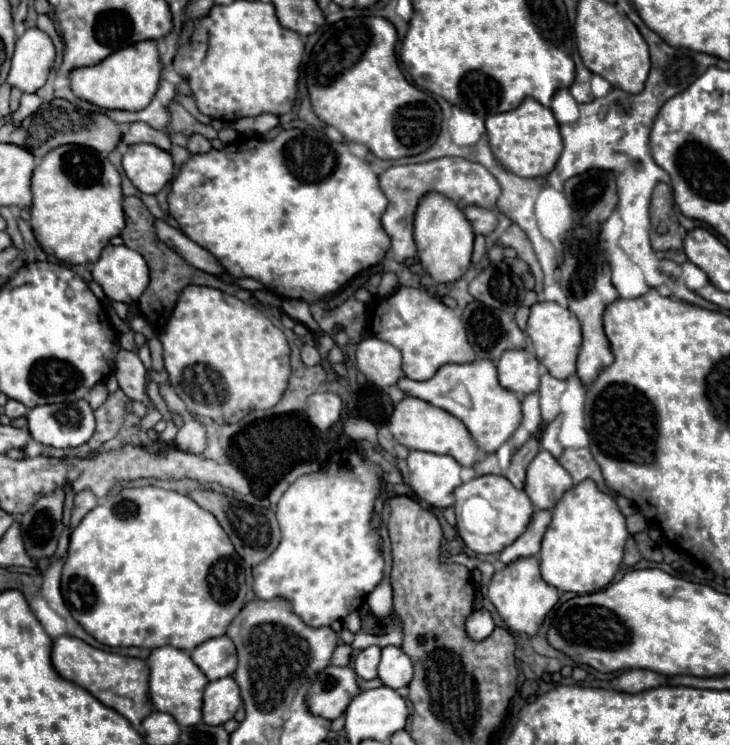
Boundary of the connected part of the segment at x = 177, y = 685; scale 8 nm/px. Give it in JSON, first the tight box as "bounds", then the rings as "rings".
{"bounds":[148,646,208,726],"rings":[[[172,646],[154,648],[148,658],[148,666],[150,666],[150,698],[154,708],[176,716],[176,722],[180,726],[198,724],[202,720],[202,694],[208,684],[208,678],[204,676],[204,672],[200,672],[200,668],[196,668],[196,664],[190,658],[190,652]]]}

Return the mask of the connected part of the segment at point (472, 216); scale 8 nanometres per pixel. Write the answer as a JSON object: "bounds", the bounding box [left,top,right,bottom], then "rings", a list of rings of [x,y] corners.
{"bounds":[464,206,498,236],"rings":[[[476,206],[466,208],[466,210],[464,210],[464,216],[466,216],[468,222],[472,224],[474,232],[476,232],[476,234],[484,234],[484,236],[490,234],[490,232],[496,228],[496,224],[498,224],[496,212],[484,210],[484,208],[476,208]]]}

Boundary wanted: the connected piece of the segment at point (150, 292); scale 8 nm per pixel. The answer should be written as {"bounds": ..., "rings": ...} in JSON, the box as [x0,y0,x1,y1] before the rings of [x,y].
{"bounds":[122,196,252,326],"rings":[[[130,196],[130,198],[124,198],[124,212],[126,212],[126,228],[122,230],[122,240],[128,248],[140,252],[146,260],[148,260],[148,268],[150,268],[150,284],[144,292],[144,296],[140,298],[140,310],[142,314],[146,316],[148,322],[152,322],[154,326],[160,326],[162,320],[164,320],[164,308],[166,306],[174,306],[180,292],[190,286],[190,284],[198,284],[198,286],[210,286],[210,288],[218,288],[226,294],[232,294],[232,296],[238,296],[240,300],[248,302],[252,298],[252,294],[248,290],[242,290],[238,286],[232,286],[232,284],[226,284],[222,282],[218,276],[212,276],[208,272],[202,272],[190,264],[184,262],[184,258],[180,258],[174,250],[170,250],[166,244],[162,244],[158,238],[156,238],[156,232],[154,232],[154,216],[148,212],[148,208],[142,204],[140,198],[136,196]]]}

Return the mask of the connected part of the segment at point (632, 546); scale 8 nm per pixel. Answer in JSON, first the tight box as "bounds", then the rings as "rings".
{"bounds":[624,536,640,566],"rings":[[[630,536],[626,544],[626,554],[624,554],[624,566],[634,566],[640,560],[640,552],[636,548],[636,540]]]}

